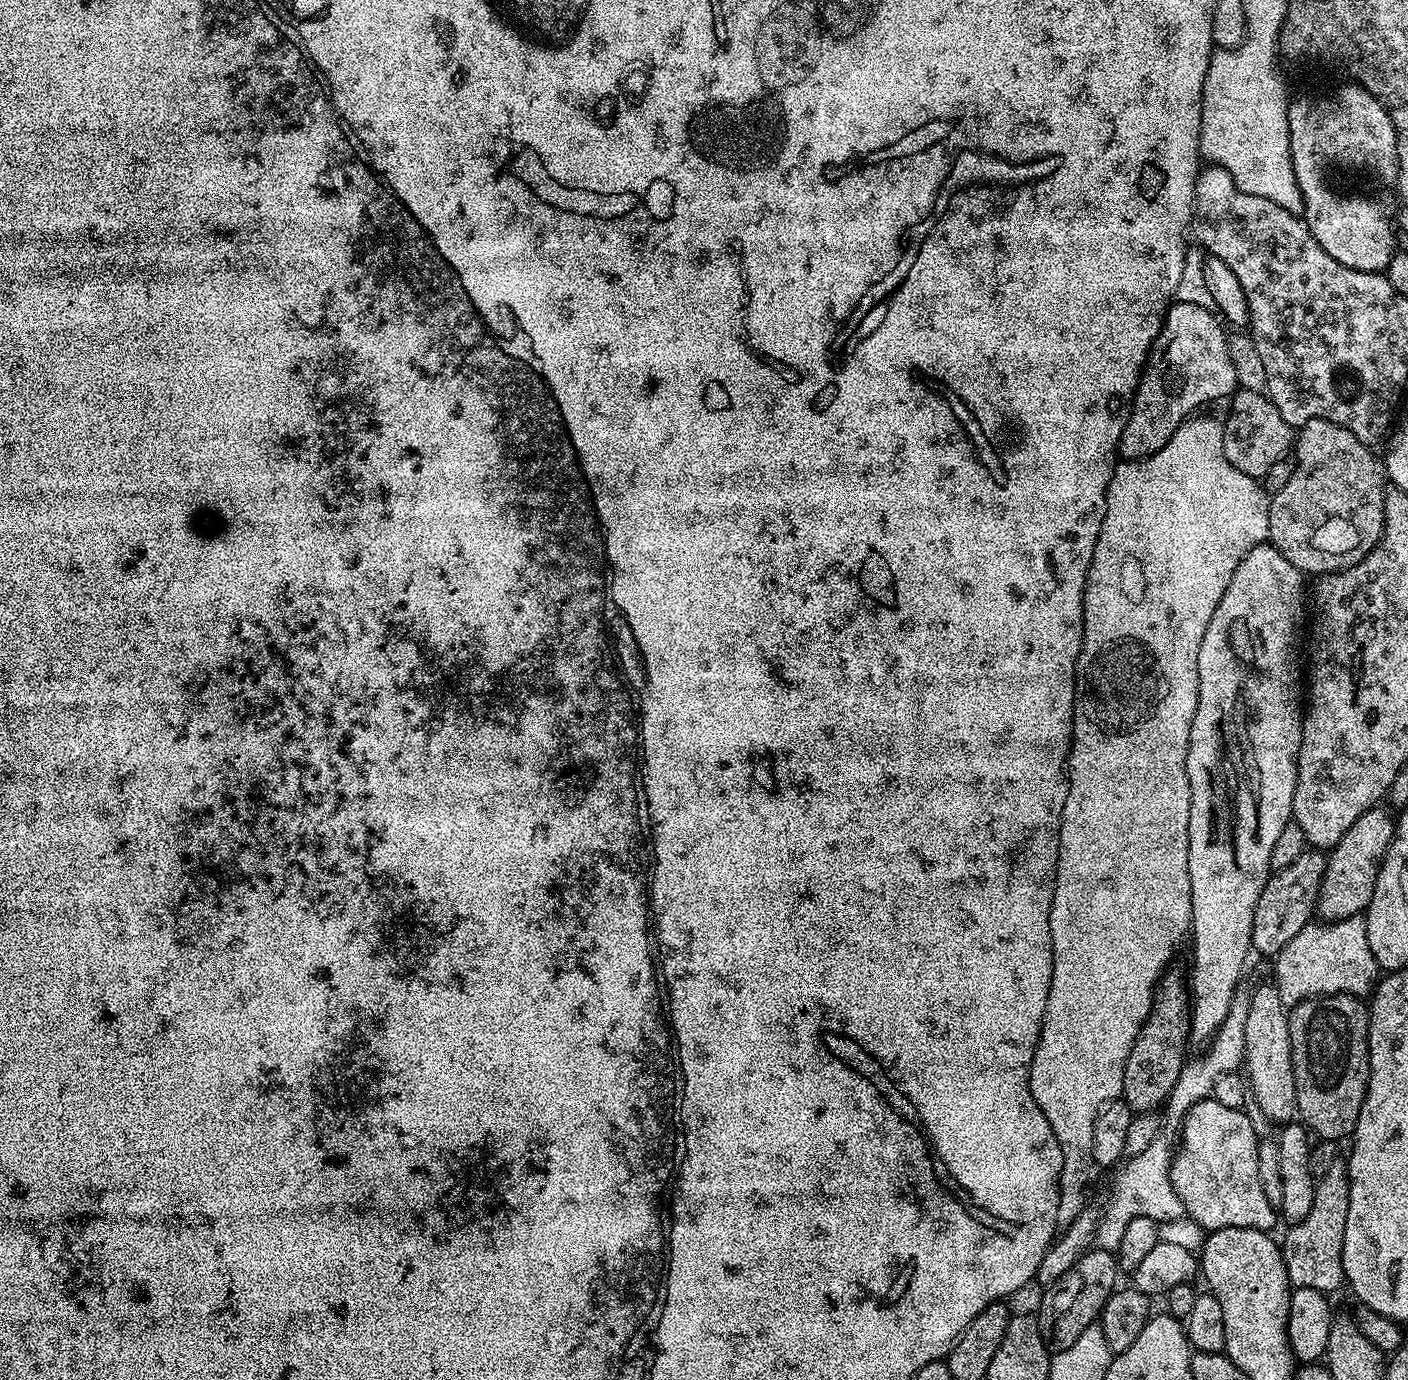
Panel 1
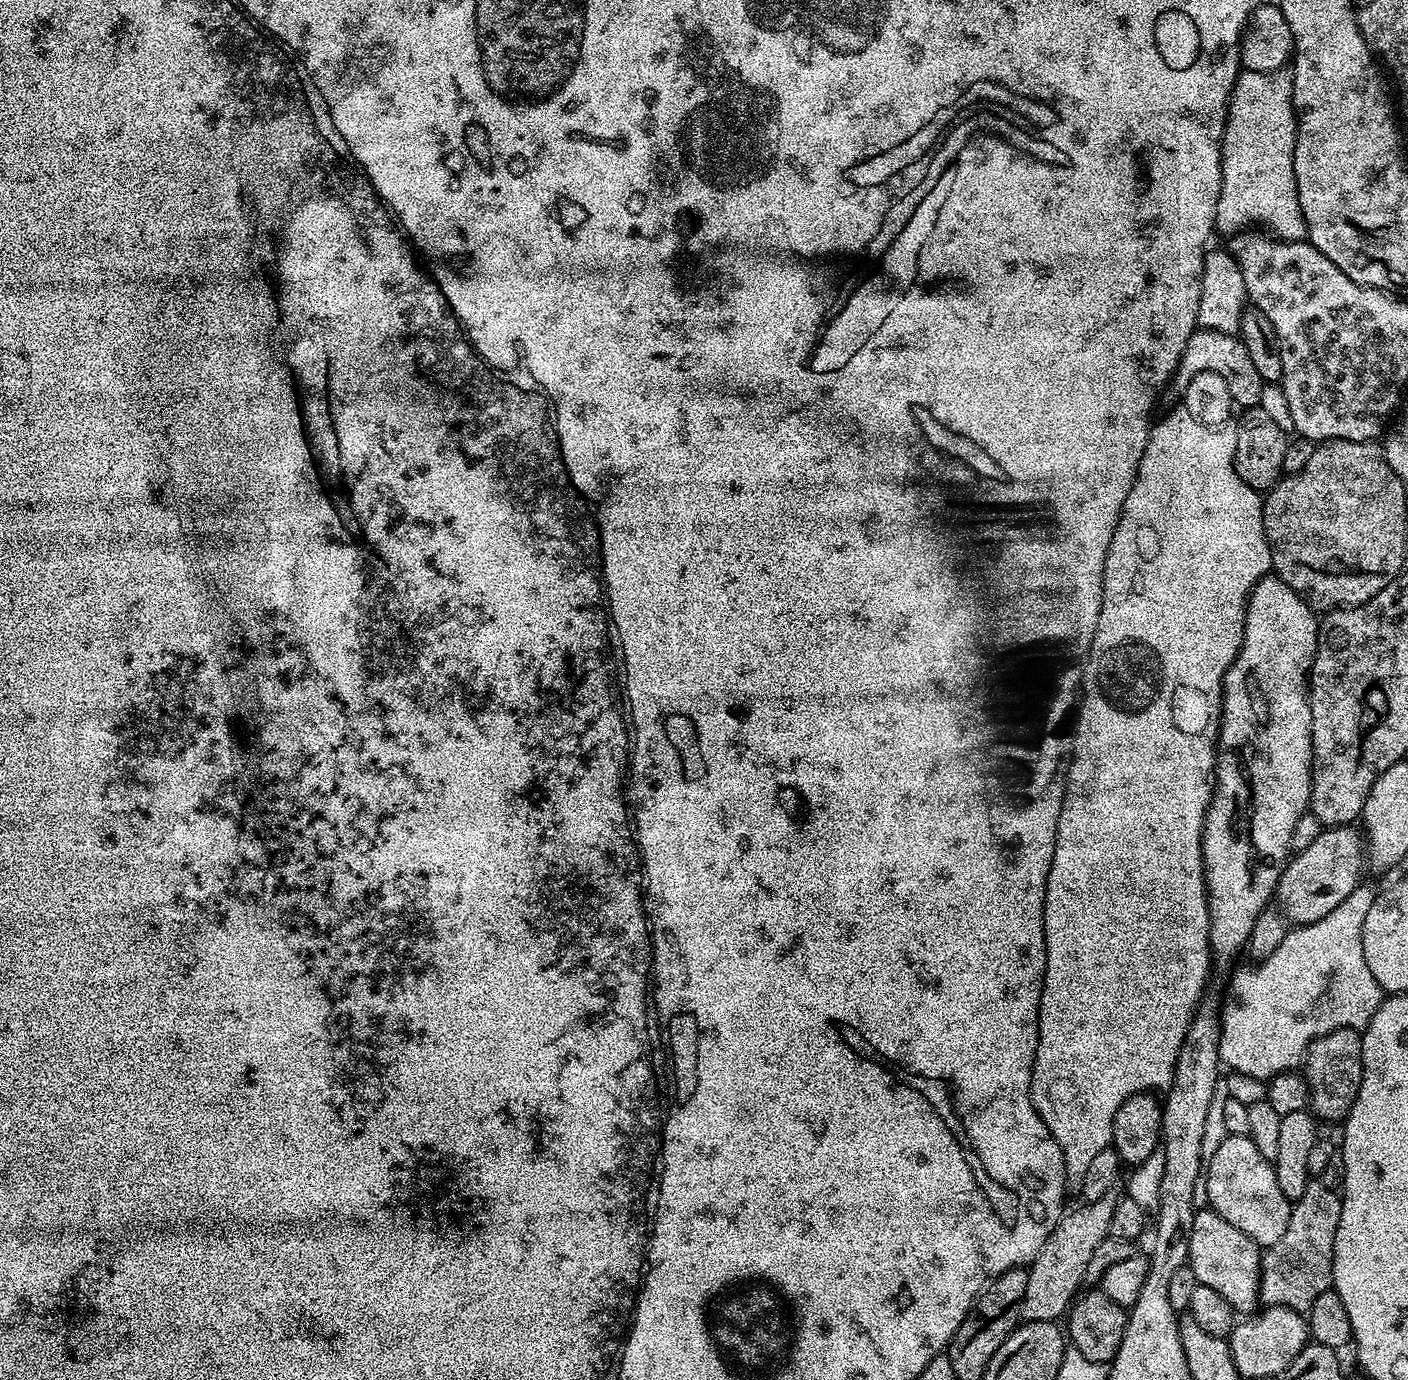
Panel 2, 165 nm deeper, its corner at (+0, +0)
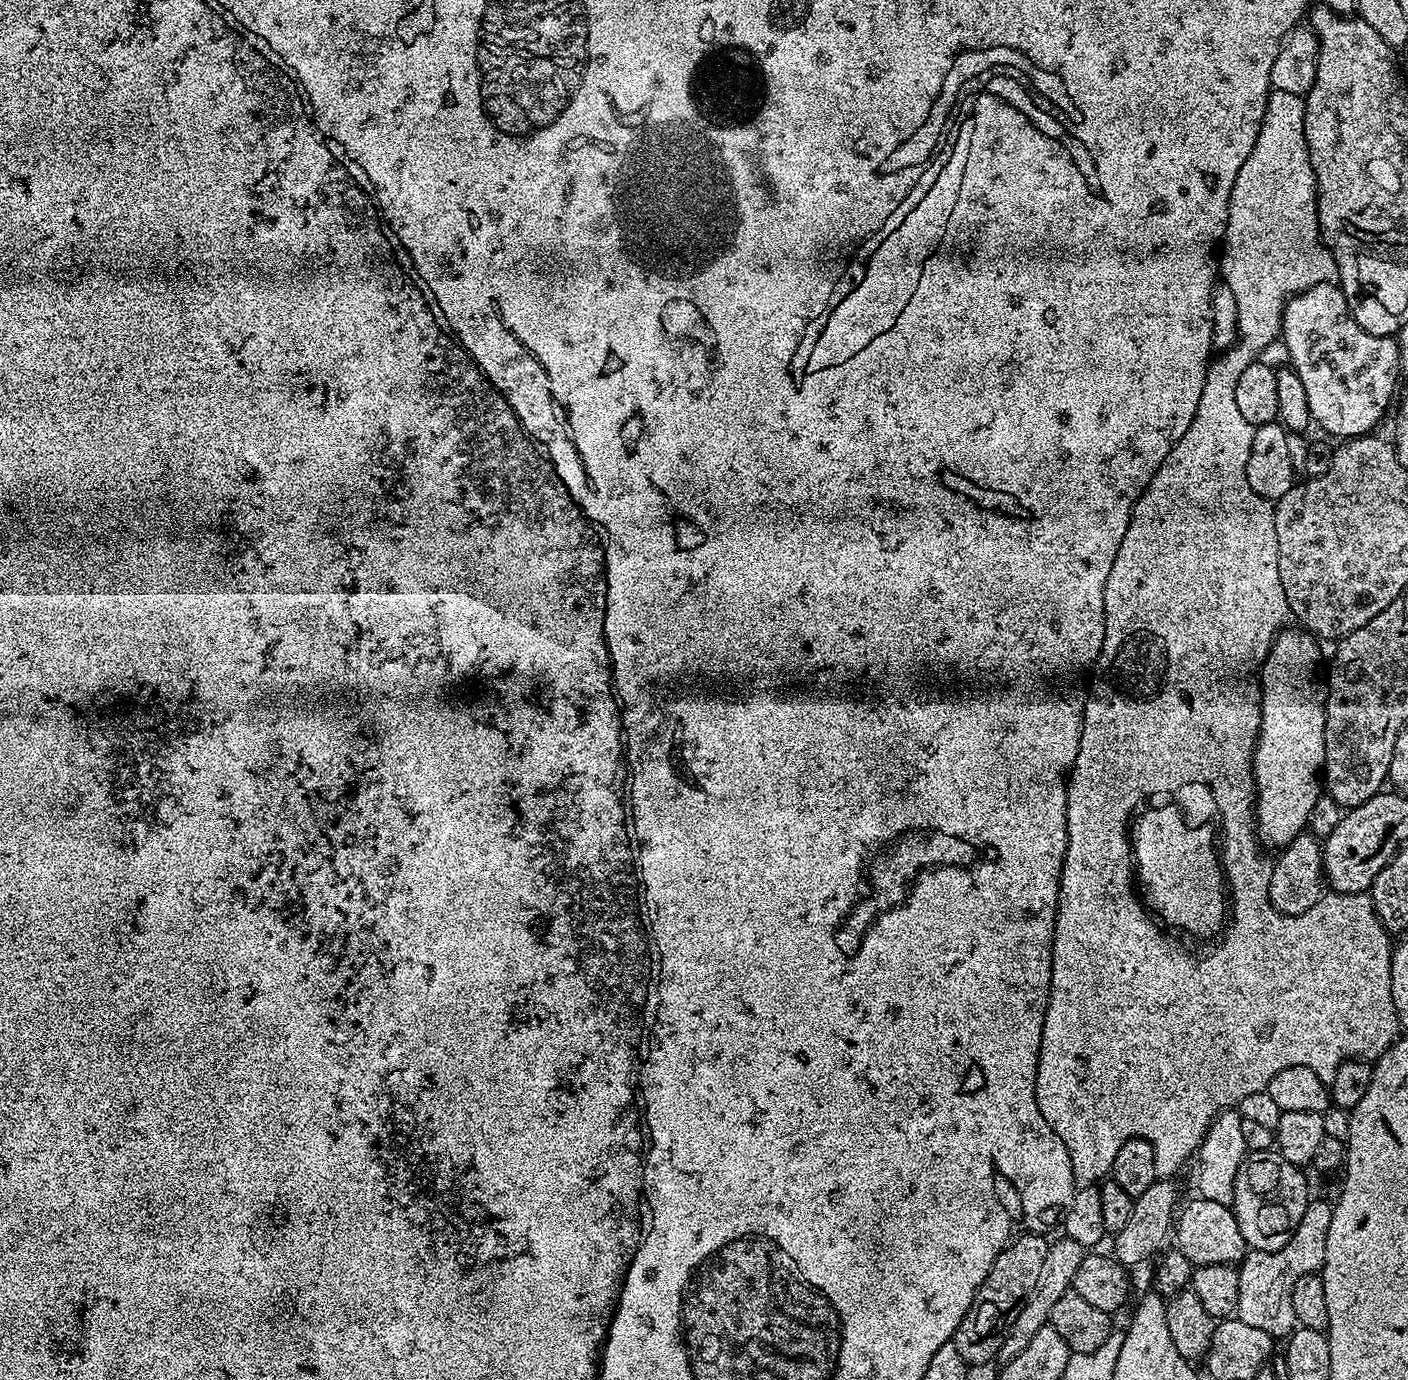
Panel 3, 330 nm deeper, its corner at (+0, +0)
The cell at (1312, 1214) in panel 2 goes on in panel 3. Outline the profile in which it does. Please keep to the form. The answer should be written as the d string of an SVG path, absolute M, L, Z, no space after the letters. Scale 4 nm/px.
M1309 1199L1306 1214L1298 1222L1298 1230L1282 1246L1282 1250L1273 1252L1249 1251L1238 1267L1238 1306L1236 1316L1246 1326L1255 1326L1266 1330L1273 1338L1287 1338L1297 1327L1294 1314L1294 1286L1300 1278L1315 1276L1323 1269L1326 1258L1326 1234L1330 1234L1330 1218L1333 1205L1324 1200Z

